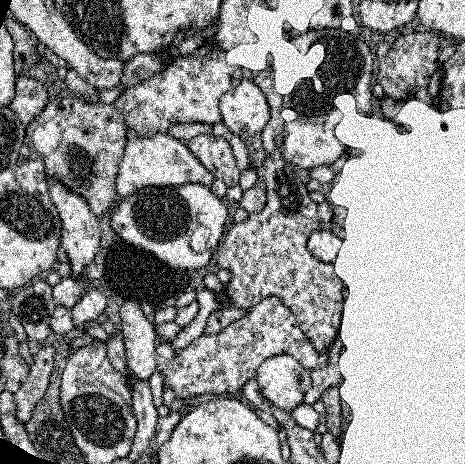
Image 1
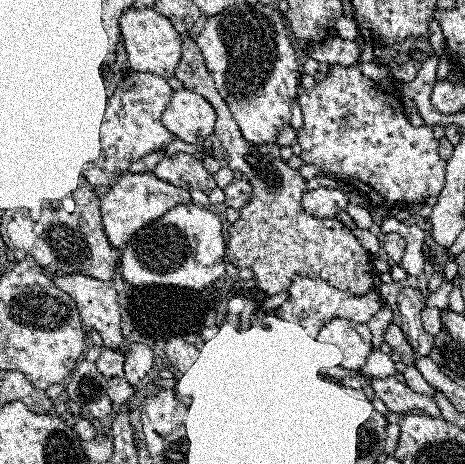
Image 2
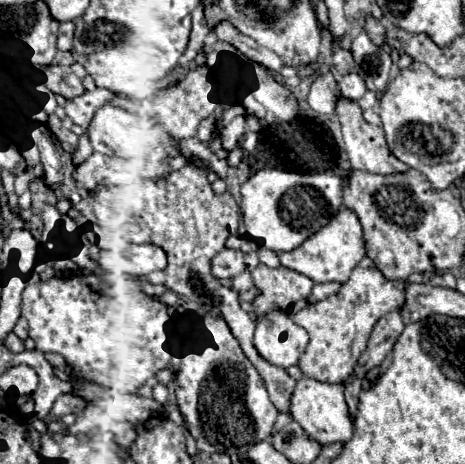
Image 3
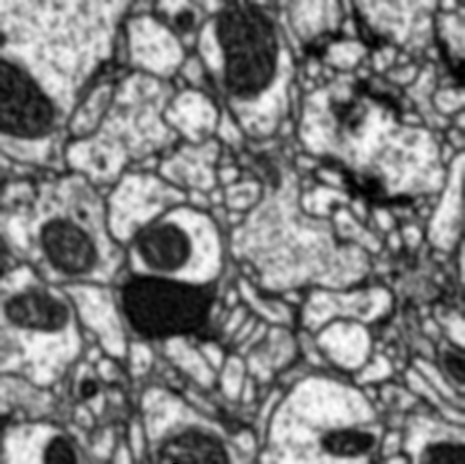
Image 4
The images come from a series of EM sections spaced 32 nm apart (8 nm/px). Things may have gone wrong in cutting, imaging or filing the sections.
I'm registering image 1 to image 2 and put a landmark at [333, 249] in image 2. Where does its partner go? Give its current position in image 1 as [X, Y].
[315, 292]

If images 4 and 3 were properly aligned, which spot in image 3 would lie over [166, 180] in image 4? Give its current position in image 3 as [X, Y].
[302, 275]

